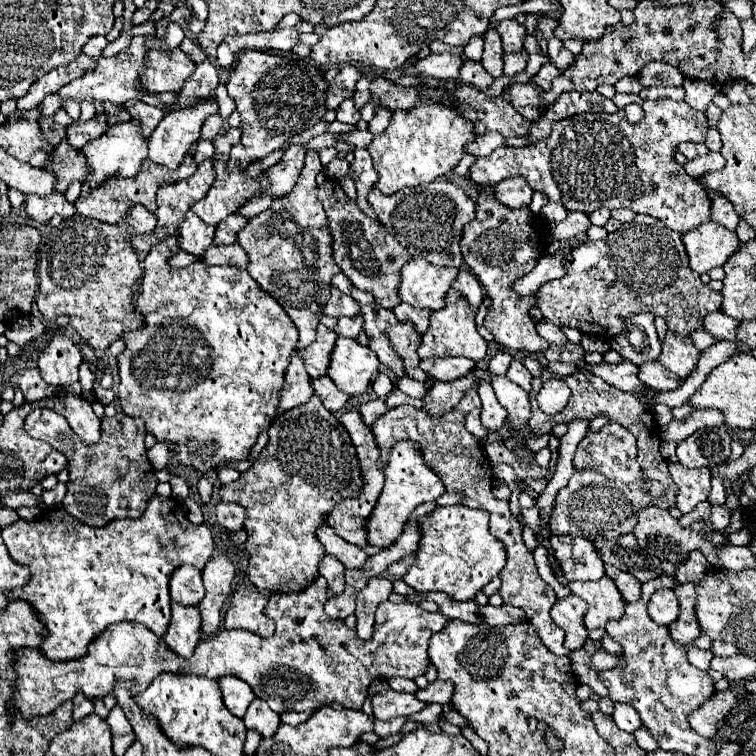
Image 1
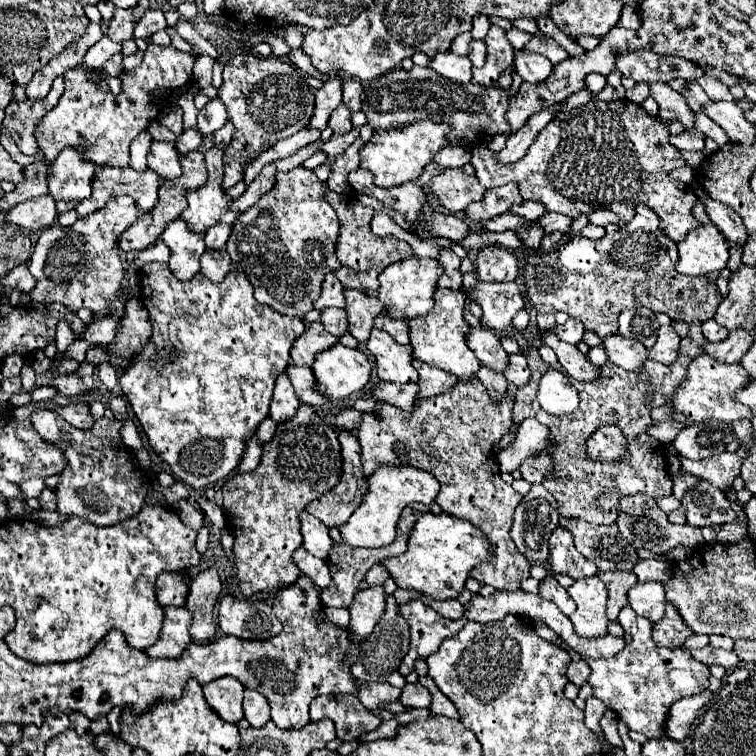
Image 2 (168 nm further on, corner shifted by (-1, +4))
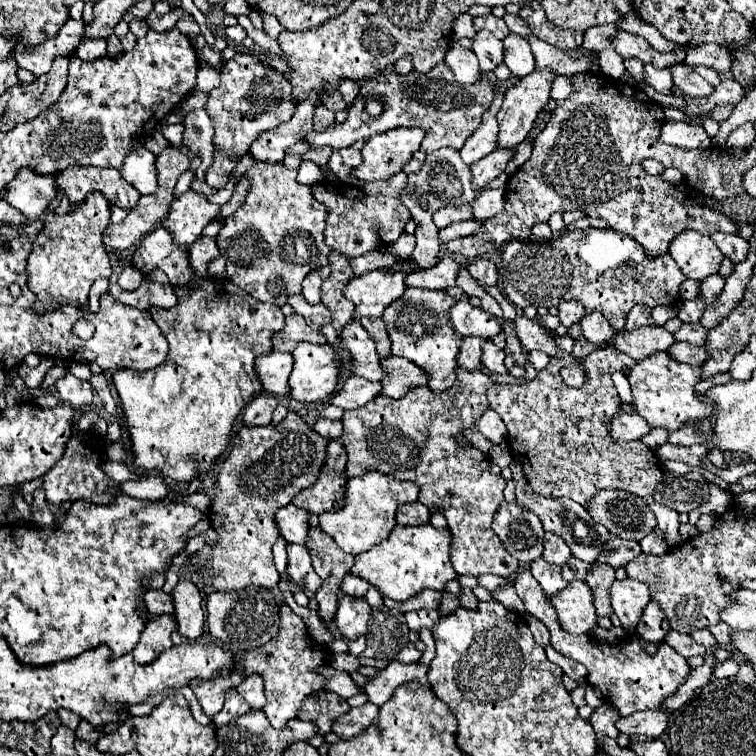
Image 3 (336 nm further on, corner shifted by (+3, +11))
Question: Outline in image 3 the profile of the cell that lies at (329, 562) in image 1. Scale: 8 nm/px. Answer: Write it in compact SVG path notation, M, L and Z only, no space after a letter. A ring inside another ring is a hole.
M288 545L288 565L286 565L286 577L294 585L300 585L312 593L316 593L322 585L320 577L316 575L312 561L308 557L308 551L304 545Z

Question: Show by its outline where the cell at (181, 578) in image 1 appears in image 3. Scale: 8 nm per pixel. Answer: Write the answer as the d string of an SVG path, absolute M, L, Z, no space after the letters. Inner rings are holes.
M156 589L146 591L146 593L144 593L144 597L142 597L142 601L144 601L144 605L146 605L146 609L148 609L148 613L150 613L152 617L174 613L172 597L170 597L168 593L160 591L160 589L158 589L158 591L156 591Z

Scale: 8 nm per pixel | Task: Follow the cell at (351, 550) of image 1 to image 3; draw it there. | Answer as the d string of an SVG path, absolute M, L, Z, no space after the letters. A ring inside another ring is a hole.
M290 503L276 513L276 525L288 543L304 545L304 537L308 533L308 511Z

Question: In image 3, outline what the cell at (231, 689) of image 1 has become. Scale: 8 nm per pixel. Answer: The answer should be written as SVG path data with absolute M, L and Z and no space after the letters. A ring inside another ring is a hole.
M194 679L192 683L188 683L188 687L194 691L204 713L214 717L224 705L224 695L230 689L230 683L226 679L210 679L210 681Z

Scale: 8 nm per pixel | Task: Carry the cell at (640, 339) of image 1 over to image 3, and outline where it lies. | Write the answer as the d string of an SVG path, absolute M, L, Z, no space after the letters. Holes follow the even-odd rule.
M648 305L632 307L632 311L628 313L628 319L626 319L626 331L632 331L632 329L644 327L644 325L654 325L652 309Z

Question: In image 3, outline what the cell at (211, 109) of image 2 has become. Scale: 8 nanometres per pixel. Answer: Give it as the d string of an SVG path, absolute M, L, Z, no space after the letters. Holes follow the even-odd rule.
M194 109L184 117L184 139L182 145L188 149L190 157L200 157L200 169L206 173L212 163L212 119L204 109Z

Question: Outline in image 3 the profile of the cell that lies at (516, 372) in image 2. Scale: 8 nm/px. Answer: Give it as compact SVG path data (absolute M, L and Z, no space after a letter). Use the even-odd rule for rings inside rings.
M484 341L484 345L482 345L482 355L480 355L480 363L482 363L488 371L506 375L508 369L504 367L504 357L506 357L506 353L504 353L500 347L496 347L496 345L490 343L490 341Z

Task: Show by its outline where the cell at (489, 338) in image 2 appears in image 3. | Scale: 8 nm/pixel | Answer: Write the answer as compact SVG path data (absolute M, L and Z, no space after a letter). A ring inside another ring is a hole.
M466 295L450 307L450 319L454 329L464 337L466 335L492 337L502 331L500 321L494 315L482 311L480 307L474 307Z

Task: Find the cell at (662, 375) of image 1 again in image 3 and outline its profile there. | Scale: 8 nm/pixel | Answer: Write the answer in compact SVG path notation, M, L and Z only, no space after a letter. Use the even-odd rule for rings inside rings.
M586 313L580 319L580 327L582 327L584 337L592 343L598 343L598 345L612 341L612 337L616 335L616 331L608 325L608 321L600 313Z

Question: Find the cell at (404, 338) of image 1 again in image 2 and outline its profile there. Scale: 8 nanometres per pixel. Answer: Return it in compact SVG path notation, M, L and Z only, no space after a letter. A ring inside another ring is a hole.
M372 328L372 336L368 338L368 350L376 358L378 378L384 382L418 382L418 372L412 366L412 346L398 344L388 332Z

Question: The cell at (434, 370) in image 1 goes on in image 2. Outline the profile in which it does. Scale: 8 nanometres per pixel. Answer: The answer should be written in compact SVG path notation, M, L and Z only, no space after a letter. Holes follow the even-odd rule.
M414 360L412 364L420 372L420 380L418 380L418 384L420 384L420 398L444 394L444 392L452 390L454 384L458 382L456 376L452 376L450 372L444 372L440 368L436 368L436 366L424 364L420 360Z

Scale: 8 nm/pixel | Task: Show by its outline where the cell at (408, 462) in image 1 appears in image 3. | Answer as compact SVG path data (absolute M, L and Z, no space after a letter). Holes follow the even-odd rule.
M382 473L358 475L348 479L346 483L344 505L338 511L326 511L318 515L320 529L326 535L330 535L344 553L360 555L368 551L372 545L384 541L396 525L392 523L392 515L396 513L396 509L416 499L418 499L418 487L412 485L412 481L396 481L392 477L382 477Z

